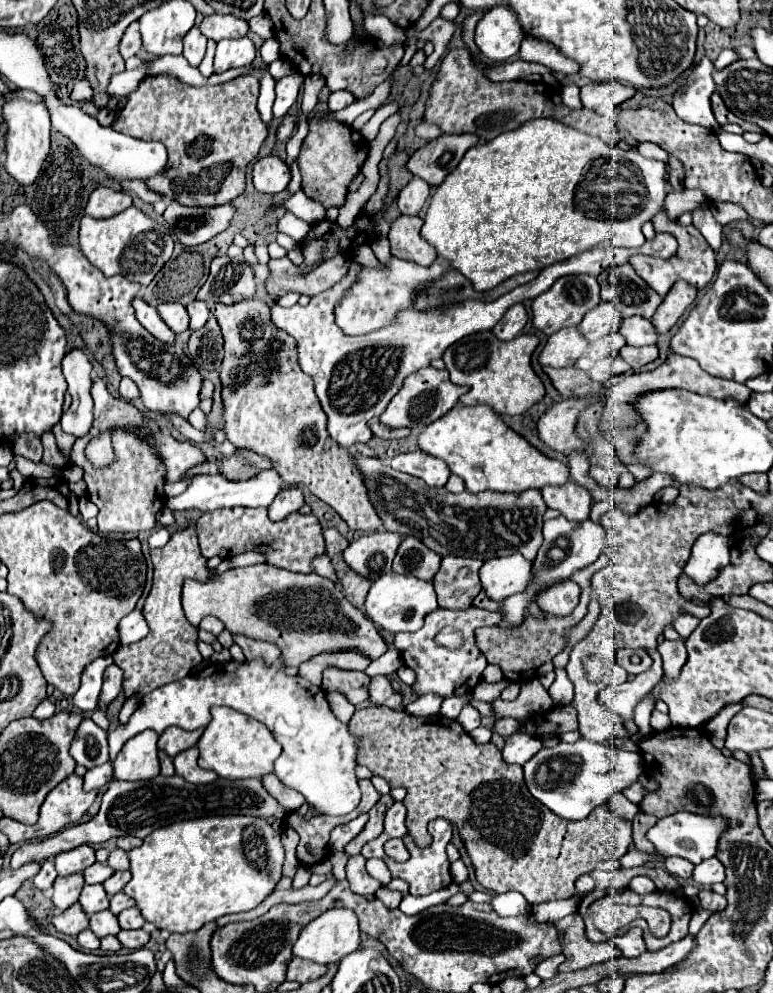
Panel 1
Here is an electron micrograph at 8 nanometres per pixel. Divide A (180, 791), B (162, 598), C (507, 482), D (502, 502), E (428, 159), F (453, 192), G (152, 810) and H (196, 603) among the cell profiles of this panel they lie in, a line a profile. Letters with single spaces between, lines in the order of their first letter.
A G
B
C
D
E
F
H

